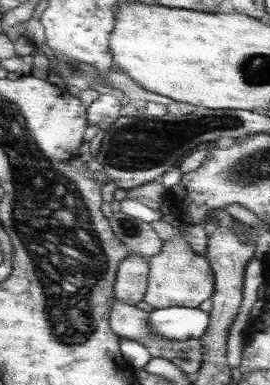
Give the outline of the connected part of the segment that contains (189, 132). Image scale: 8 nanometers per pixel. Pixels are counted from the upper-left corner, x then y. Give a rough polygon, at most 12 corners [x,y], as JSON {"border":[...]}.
{"border":[[215,116],[119,117],[96,160],[129,190],[215,140]]}

